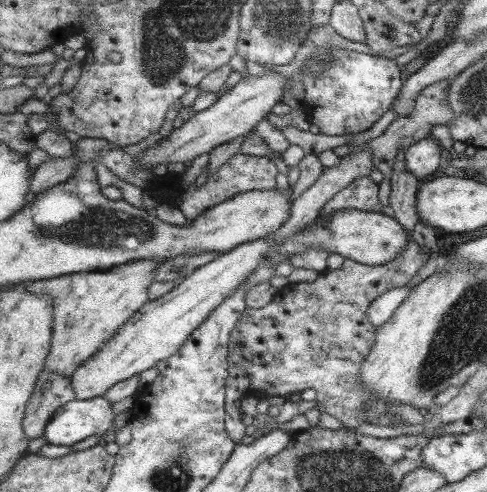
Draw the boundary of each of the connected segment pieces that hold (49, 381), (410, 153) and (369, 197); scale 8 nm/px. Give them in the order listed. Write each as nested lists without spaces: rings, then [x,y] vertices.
[[[44,370],[38,375],[22,421],[23,430],[28,438],[44,436],[46,425],[60,410],[60,407],[75,398],[71,378]]]
[[[424,138],[414,142],[406,149],[406,168],[416,178],[430,176],[440,168],[444,158],[438,142],[432,138]]]
[[[369,176],[356,178],[346,189],[338,193],[321,211],[317,221],[328,219],[342,210],[355,209],[382,213],[385,207],[378,199],[379,184]]]

